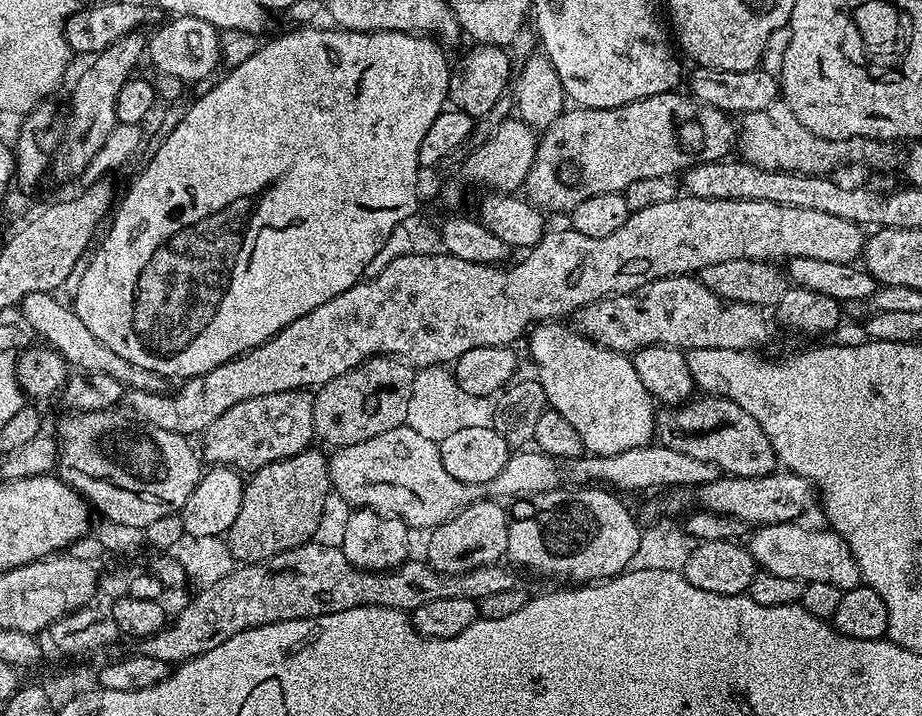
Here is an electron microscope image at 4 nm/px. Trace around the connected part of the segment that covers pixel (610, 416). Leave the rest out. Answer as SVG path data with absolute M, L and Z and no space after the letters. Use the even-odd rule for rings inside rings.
M544 322L530 332L532 360L540 371L538 379L545 391L547 407L562 414L562 418L578 430L578 438L582 438L585 449L592 456L613 456L631 448L643 448L654 436L654 401L646 386L642 386L642 378L638 378L638 370L634 370L631 359L625 353L601 348L583 334L564 336L562 324Z

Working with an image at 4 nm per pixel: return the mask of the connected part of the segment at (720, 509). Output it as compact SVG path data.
M777 470L762 478L746 478L745 476L725 475L719 480L709 484L699 485L700 500L709 513L718 516L731 516L733 520L741 525L763 526L765 524L791 524L801 519L800 515L814 504L814 485L807 476L800 476L797 472Z

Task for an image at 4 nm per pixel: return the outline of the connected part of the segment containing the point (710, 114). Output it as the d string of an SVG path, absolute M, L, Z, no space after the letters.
M673 90L671 92L659 92L653 96L641 96L639 100L623 104L617 108L569 107L558 118L554 118L550 127L543 129L542 135L536 141L534 162L530 166L530 174L525 178L523 186L527 199L545 213L564 212L564 214L570 214L574 210L574 206L578 206L578 202L586 202L586 198L594 198L594 194L624 193L626 186L630 186L630 182L638 182L638 178L662 178L663 176L672 178L675 177L675 172L683 174L689 168L695 168L698 164L714 164L718 160L725 159L731 153L728 151L731 148L733 151L734 148L734 124L732 128L731 122L728 121L731 119L725 113L718 111L717 108L704 104L701 100L697 100L683 91L681 92L680 90Z

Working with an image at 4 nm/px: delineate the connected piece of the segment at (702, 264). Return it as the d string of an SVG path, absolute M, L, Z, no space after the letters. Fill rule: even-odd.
M677 196L670 202L660 202L655 206L648 206L643 210L631 212L628 215L626 222L622 226L618 226L614 233L605 238L591 238L586 234L581 234L571 229L564 227L564 230L552 232L545 231L544 236L538 244L527 251L527 256L523 262L516 266L506 268L498 267L497 265L488 265L484 272L494 272L496 276L504 276L504 280L508 280L508 284L512 284L512 288L520 288L520 292L532 292L532 288L572 288L572 292L580 292L580 288L584 288L584 292L588 292L588 288L600 288L600 280L608 280L608 276L628 276L628 288L620 288L622 293L634 292L647 284L651 284L655 280L660 280L663 277L693 275L705 269L706 266L720 265L726 261L736 260L789 260L794 257L817 258L819 261L842 262L843 264L853 263L857 261L863 253L864 234L859 225L850 222L848 219L837 218L832 214L826 214L825 211L802 210L801 207L779 206L778 203L762 202L761 200L718 200L718 199L698 199L697 196Z

